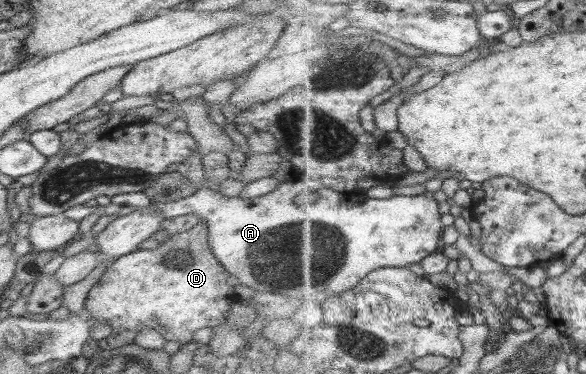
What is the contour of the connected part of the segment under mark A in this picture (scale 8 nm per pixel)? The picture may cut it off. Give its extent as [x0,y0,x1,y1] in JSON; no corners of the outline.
[110,183,445,316]

